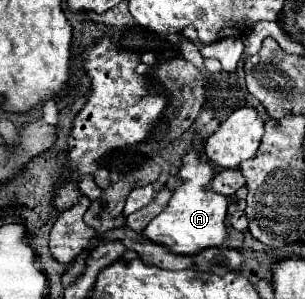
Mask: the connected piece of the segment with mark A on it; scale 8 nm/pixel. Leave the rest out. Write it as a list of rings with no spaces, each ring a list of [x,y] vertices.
[[[193,149],[183,157],[183,165],[179,167],[179,177],[183,179],[183,185],[173,191],[169,205],[141,231],[141,235],[155,241],[157,245],[163,245],[171,253],[181,253],[181,255],[195,255],[207,247],[223,245],[229,239],[229,231],[225,225],[229,203],[225,195],[205,189],[205,185],[209,185],[213,177],[211,163],[205,161],[197,149]]]

